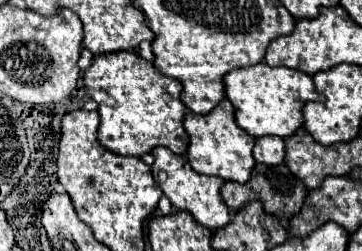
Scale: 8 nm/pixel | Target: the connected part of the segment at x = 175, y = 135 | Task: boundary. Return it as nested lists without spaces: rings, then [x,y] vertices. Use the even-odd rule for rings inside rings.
[[[132,51],[94,55],[92,65],[84,71],[84,87],[86,87],[86,93],[98,103],[98,113],[100,113],[98,141],[106,149],[110,149],[112,153],[140,157],[144,153],[150,153],[158,145],[168,147],[176,155],[184,155],[186,153],[188,135],[186,135],[186,131],[182,127],[182,119],[186,115],[186,107],[180,101],[182,83],[158,73],[150,61],[142,59],[140,55],[136,55]]]

